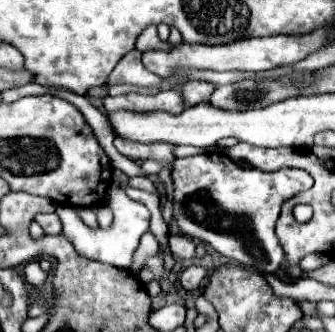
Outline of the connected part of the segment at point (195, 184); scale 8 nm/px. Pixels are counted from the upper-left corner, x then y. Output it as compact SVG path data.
M223 152L177 158L173 164L171 180L173 180L173 220L177 222L179 230L189 238L199 238L201 242L207 242L211 248L215 248L229 260L235 260L241 266L255 266L255 270L263 274L275 274L285 260L285 252L275 238L275 222L279 218L281 204L293 194L309 190L313 186L313 178L305 170L285 168L279 172L261 172L255 168L241 168L233 164L233 160L227 158Z

